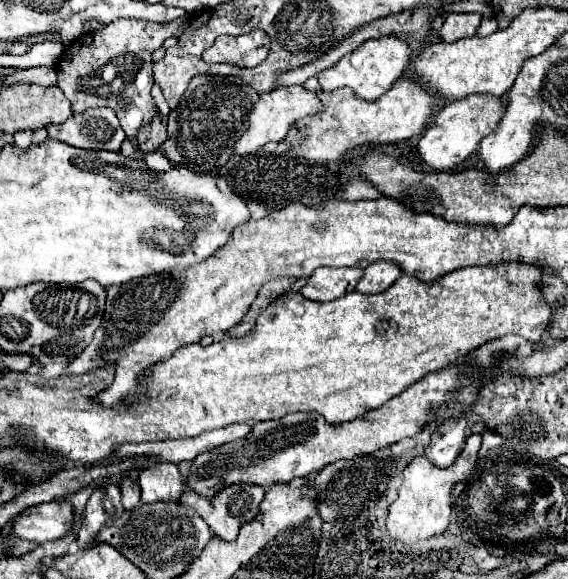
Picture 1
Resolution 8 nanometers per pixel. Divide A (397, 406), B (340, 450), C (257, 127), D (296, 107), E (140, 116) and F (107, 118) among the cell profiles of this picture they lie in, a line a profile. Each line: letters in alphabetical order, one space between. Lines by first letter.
A B
C D
E
F

